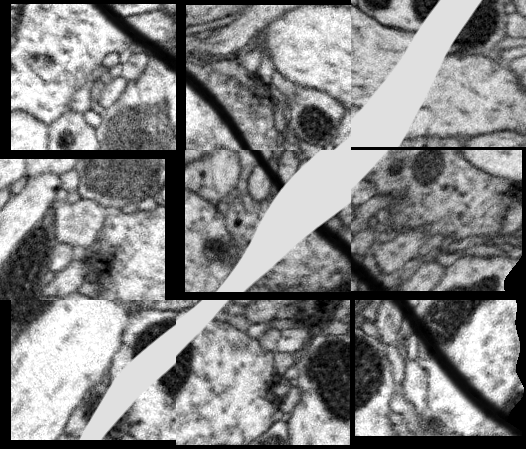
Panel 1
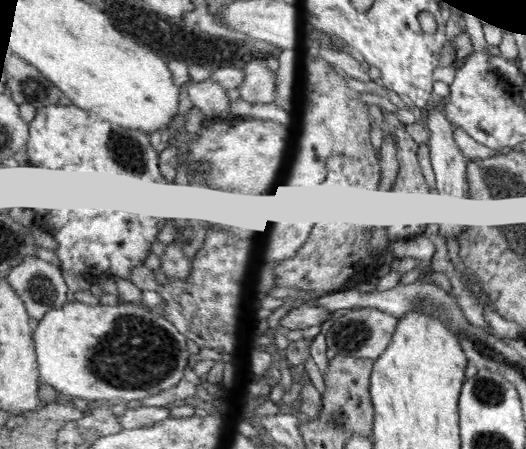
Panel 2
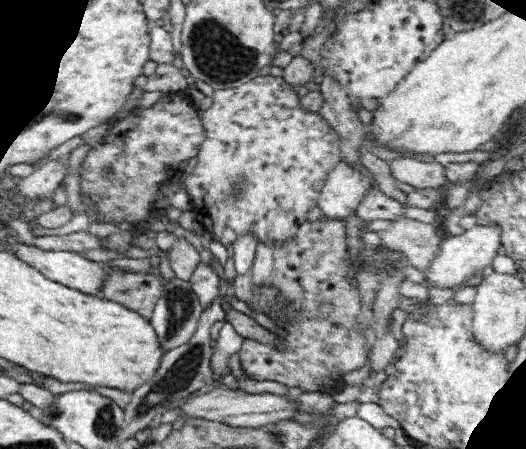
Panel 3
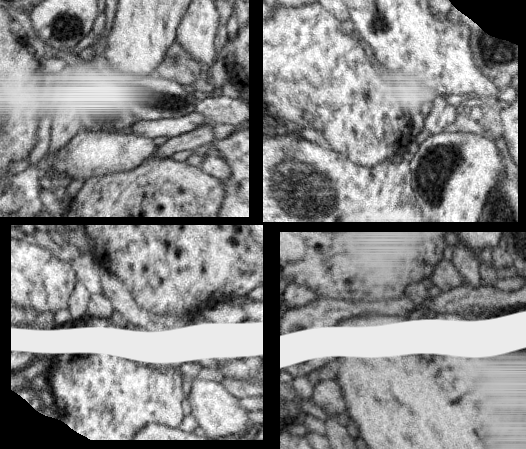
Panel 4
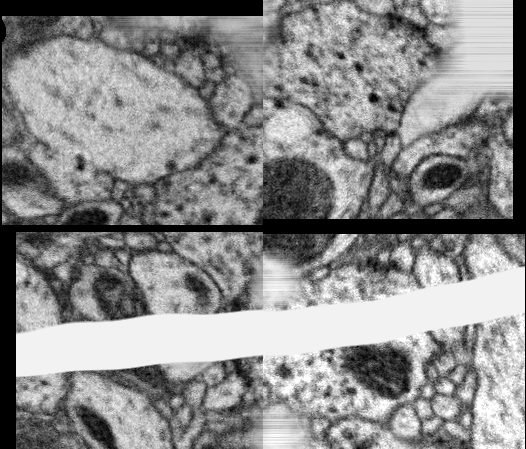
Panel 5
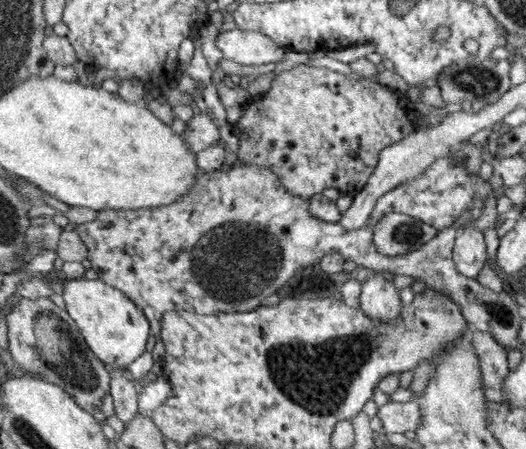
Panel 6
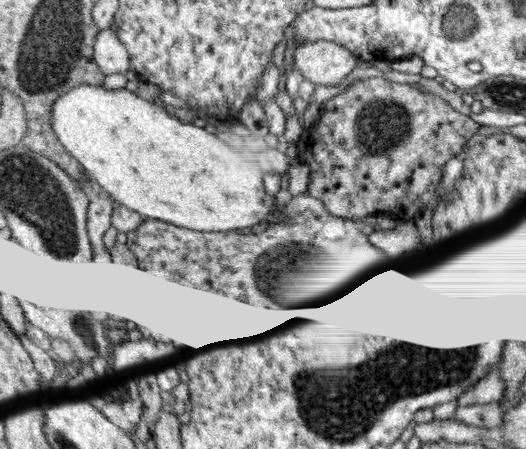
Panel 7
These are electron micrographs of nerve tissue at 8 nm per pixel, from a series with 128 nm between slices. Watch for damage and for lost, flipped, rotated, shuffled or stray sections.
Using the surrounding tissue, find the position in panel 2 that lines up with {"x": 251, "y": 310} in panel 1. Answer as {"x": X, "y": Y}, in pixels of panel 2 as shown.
{"x": 187, "y": 270}

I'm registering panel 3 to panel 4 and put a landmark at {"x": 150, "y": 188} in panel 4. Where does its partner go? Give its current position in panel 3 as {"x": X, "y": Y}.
{"x": 265, "y": 318}

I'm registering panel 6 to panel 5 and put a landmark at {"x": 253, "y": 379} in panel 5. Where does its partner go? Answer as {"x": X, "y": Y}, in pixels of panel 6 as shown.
{"x": 185, "y": 387}

